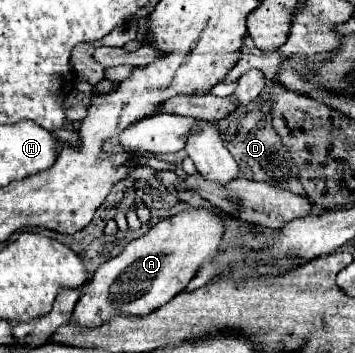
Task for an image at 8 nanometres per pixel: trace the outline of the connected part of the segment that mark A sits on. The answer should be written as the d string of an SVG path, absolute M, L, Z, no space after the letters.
M189 209L187 213L181 213L181 215L175 215L171 219L157 223L155 227L149 229L147 235L143 235L137 241L131 241L123 249L121 255L117 255L115 259L101 265L99 271L93 275L93 279L87 285L83 285L81 297L75 305L71 321L79 327L91 329L91 327L105 325L113 317L119 317L119 315L145 317L145 315L153 313L155 309L159 309L161 305L171 301L177 293L181 293L187 287L187 283L197 275L197 271L203 267L203 263L207 263L215 257L221 237L223 237L223 217L215 215L207 209Z

